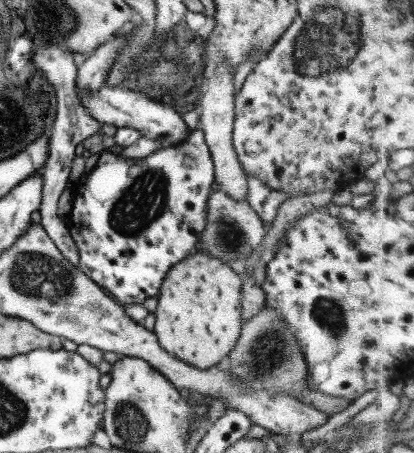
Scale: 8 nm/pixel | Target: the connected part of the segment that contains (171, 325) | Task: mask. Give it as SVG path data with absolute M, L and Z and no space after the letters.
M192 250L182 261L172 264L163 277L156 296L153 335L159 347L179 361L200 370L222 364L240 336L241 285L238 271L204 252Z

